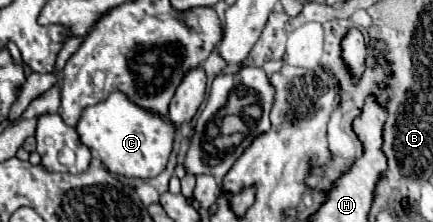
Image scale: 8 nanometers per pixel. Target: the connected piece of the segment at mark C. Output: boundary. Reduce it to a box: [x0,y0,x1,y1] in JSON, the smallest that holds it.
[75,93,175,179]

